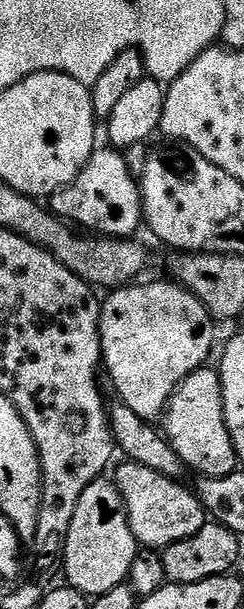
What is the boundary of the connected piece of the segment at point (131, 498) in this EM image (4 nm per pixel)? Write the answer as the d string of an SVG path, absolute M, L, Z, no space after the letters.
M129 460L120 462L113 467L115 470L112 481L120 492L122 506L126 509L126 519L139 547L150 552L161 552L180 540L186 540L188 536L194 536L206 525L207 512L191 487L189 490L188 487L181 486L183 483L175 478L152 472L152 468L144 468L144 464Z

